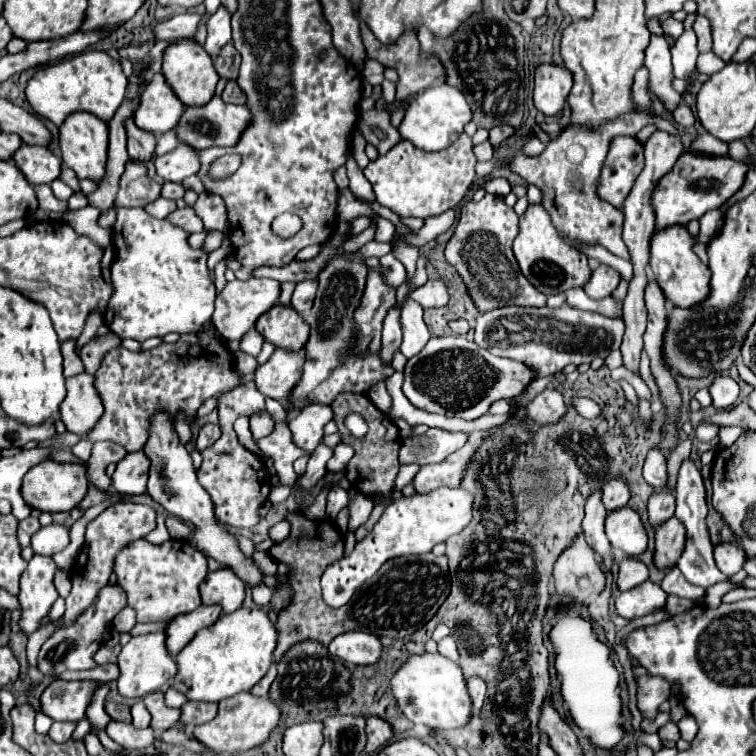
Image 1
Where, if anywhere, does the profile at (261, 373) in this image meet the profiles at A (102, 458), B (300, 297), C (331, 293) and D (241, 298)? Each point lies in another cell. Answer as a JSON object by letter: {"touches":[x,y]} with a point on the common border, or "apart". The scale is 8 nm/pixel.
{"A":"apart","B":"apart","C":{"touches":[301,372]},"D":"apart"}

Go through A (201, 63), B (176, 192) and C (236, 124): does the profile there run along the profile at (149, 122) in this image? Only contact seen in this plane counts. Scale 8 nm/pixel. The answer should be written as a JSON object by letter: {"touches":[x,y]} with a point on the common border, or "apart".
{"A":{"touches":[172,89]},"B":"apart","C":{"touches":[180,117]}}

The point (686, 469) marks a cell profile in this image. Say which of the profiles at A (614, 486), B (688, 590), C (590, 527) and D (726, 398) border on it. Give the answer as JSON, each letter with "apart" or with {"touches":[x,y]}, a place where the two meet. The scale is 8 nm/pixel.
{"A":"apart","B":{"touches":[688,580]},"C":"apart","D":"apart"}

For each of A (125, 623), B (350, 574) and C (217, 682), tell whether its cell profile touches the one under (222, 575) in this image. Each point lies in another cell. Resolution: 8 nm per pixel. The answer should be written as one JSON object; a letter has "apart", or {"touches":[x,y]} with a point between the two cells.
{"A":"apart","B":"apart","C":{"touches":[232,611]}}

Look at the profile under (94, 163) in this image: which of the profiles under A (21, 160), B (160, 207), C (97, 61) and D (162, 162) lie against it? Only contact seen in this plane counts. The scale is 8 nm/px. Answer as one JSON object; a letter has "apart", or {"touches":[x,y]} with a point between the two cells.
{"A":{"touches":[61,159]},"B":"apart","C":{"touches":[84,111]},"D":"apart"}

